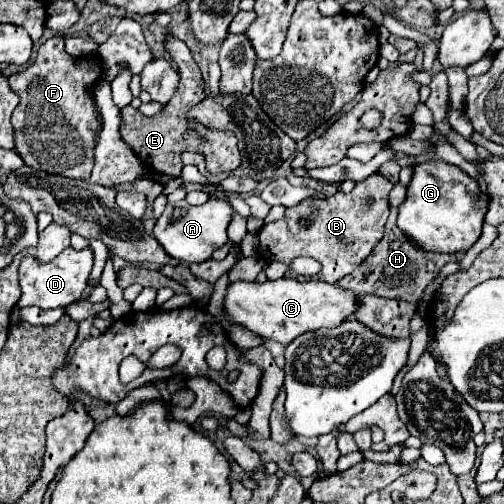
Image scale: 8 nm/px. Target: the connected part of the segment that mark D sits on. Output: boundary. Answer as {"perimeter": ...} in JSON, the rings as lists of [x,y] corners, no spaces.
{"perimeter":[[[66,248],[58,258],[54,258],[48,264],[38,262],[32,256],[24,258],[20,264],[22,296],[16,306],[18,308],[38,306],[42,310],[50,310],[50,308],[60,308],[60,306],[68,306],[68,304],[76,302],[88,284],[88,274],[92,270],[92,262],[94,262],[94,254],[90,248],[80,250],[80,252],[74,248]]]}

